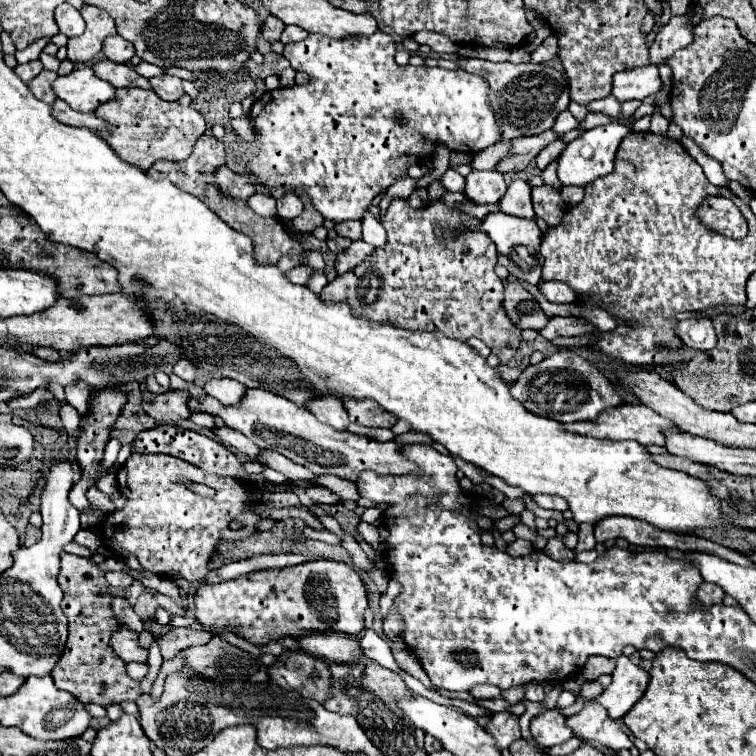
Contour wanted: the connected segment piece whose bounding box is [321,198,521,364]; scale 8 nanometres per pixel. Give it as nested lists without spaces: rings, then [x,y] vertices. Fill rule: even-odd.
[[[393,198],[387,214],[381,218],[381,224],[387,230],[387,244],[375,248],[367,258],[369,268],[353,268],[345,274],[339,274],[331,280],[323,292],[321,300],[327,302],[347,302],[355,314],[365,316],[377,322],[393,322],[401,328],[413,330],[439,330],[447,338],[467,342],[471,336],[483,340],[491,350],[499,354],[501,364],[507,364],[521,342],[521,330],[507,318],[501,300],[503,300],[503,282],[495,274],[497,250],[485,232],[479,232],[481,220],[463,214],[459,208],[435,200],[423,208],[411,208],[405,198]],[[435,226],[441,228],[441,238],[435,234]]]

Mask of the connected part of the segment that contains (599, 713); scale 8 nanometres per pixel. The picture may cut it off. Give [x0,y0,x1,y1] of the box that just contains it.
[567,702,633,750]

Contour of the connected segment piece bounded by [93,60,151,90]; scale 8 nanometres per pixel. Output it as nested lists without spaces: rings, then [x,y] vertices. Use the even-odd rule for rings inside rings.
[[[101,60],[97,64],[93,64],[93,70],[99,78],[107,80],[109,84],[113,84],[115,88],[127,88],[127,86],[137,86],[137,88],[145,88],[151,90],[149,86],[149,78],[139,76],[135,70],[131,70],[125,64],[113,64],[109,60]]]

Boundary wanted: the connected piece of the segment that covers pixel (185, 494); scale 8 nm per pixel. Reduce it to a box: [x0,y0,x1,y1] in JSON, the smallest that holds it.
[103,450,263,584]

